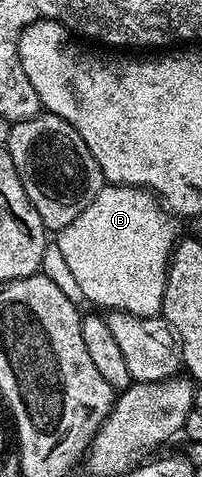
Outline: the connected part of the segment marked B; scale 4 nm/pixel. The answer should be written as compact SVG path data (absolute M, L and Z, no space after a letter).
M103 185L102 191L92 200L92 204L88 204L88 208L84 208L84 212L80 212L80 216L76 216L76 220L72 220L72 224L68 224L64 229L57 231L56 241L60 246L61 255L64 256L65 263L68 264L69 271L73 273L73 278L80 284L84 299L87 303L95 302L103 311L123 310L132 316L147 316L148 308L146 306L161 307L164 300L164 288L166 287L166 271L170 268L170 252L174 248L175 242L179 241L178 234L179 223L176 221L175 215L165 209L153 194L148 190L141 190L139 186L112 186Z

